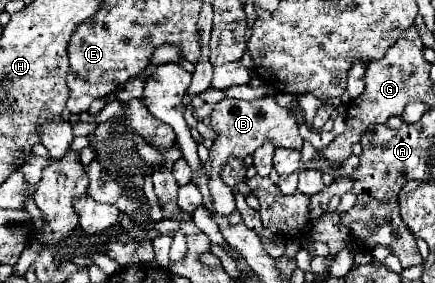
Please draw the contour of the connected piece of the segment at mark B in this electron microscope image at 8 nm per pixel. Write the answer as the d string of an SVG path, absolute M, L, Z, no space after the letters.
M225 97L213 109L211 127L217 133L217 139L211 147L213 165L211 165L209 189L211 189L211 197L213 197L213 209L215 209L215 213L219 213L223 217L229 217L235 211L235 197L231 195L231 189L219 177L219 171L227 163L229 155L237 155L243 159L247 155L255 153L255 149L261 147L267 139L273 141L277 147L301 149L301 145L303 145L303 137L297 131L297 117L289 109L277 105L271 97L263 97L257 101L243 101L243 99Z

